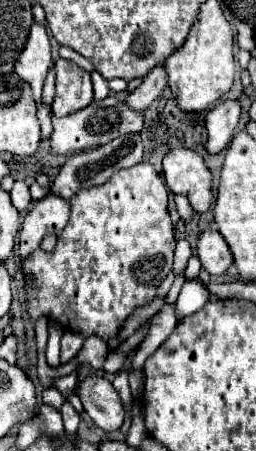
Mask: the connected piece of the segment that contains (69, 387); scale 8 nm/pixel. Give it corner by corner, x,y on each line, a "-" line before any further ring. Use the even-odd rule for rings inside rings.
75,369
71,374
56,378
53,380
54,387
57,388
63,396
68,397
73,393
79,377
79,370

